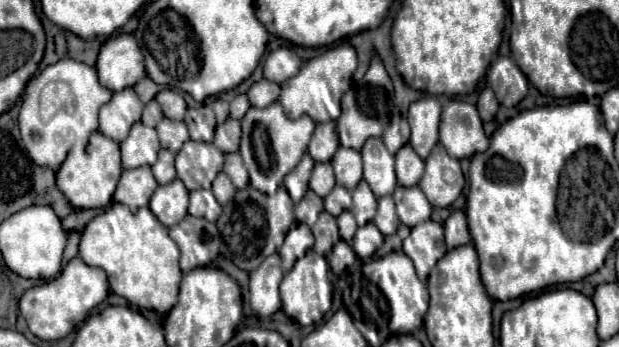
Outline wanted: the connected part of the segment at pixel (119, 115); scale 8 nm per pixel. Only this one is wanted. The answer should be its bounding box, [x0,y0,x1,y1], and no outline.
[99,88,143,142]

